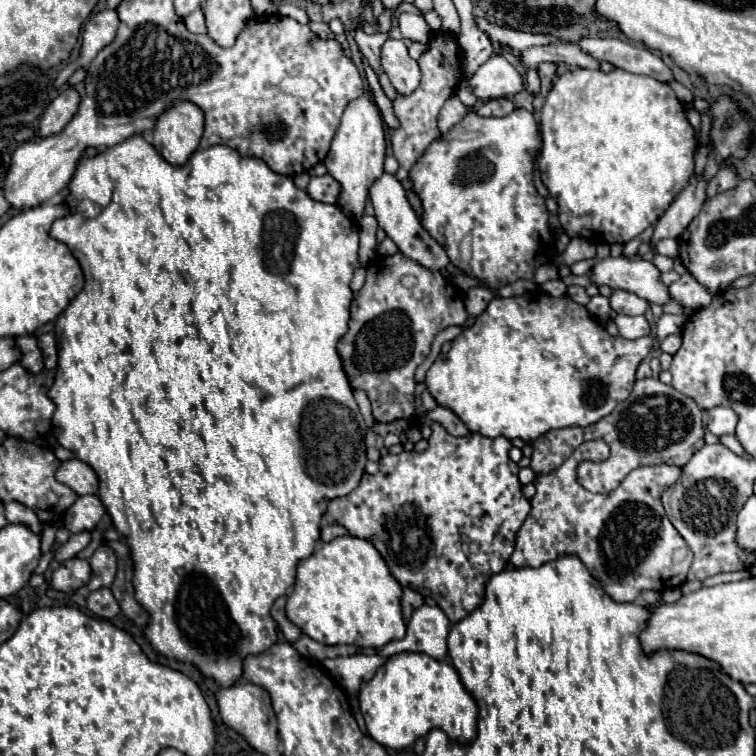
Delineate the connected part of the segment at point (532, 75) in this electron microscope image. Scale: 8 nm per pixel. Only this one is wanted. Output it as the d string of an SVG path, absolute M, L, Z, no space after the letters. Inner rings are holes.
M531 68L531 70L527 72L527 76L525 76L525 90L527 90L531 96L535 96L535 94L539 94L539 84L541 84L541 80L537 80L537 72Z

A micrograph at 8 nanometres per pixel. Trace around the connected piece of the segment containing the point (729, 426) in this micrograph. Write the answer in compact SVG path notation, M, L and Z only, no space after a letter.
M717 406L717 408L707 410L705 416L707 416L707 426L709 426L709 430L711 430L715 436L721 436L721 434L735 434L739 416L737 416L737 412L735 412L733 408Z

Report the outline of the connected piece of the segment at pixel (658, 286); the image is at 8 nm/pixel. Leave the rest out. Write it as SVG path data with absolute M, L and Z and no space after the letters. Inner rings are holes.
M607 256L597 260L591 268L591 282L607 284L615 290L627 290L651 304L663 306L671 296L667 286L659 280L659 270L645 260L629 260L625 256Z

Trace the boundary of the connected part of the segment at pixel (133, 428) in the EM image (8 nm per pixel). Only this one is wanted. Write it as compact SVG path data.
M141 134L131 136L129 140L115 144L111 148L107 148L105 152L93 156L93 158L81 158L77 164L77 170L69 182L69 194L65 194L63 204L67 206L69 214L63 218L57 218L49 230L49 236L67 244L67 248L71 250L71 254L75 256L75 260L79 262L81 270L83 270L83 278L85 278L85 286L83 290L69 302L69 306L61 312L61 316L55 322L55 338L57 338L57 370L55 370L55 380L53 386L49 390L49 398L55 404L55 412L53 412L53 434L57 436L59 444L67 450L71 450L75 454L75 458L83 460L85 464L89 464L97 476L99 476L99 498L107 508L107 514L113 520L113 526L125 536L125 542L131 548L131 556L135 562L135 576L133 576L133 586L135 586L135 598L139 600L139 604L149 612L151 622L147 624L145 636L147 640L153 644L153 648L157 652L161 652L167 658L175 658L175 660L183 660L183 662L191 662L195 664L205 676L217 680L221 686L233 686L239 676L241 676L241 662L245 656L249 654L257 654L257 652L265 652L269 646L273 646L277 642L277 624L273 624L273 620L269 620L269 608L273 604L275 598L279 598L281 594L285 594L293 582L295 582L295 572L297 572L297 564L299 560L307 558L313 554L317 542L319 542L319 522L323 518L323 510L329 504L331 498L337 496L345 496L349 494L353 488L357 488L361 476L363 476L363 468L367 462L365 456L365 434L367 434L367 424L359 412L359 406L353 398L353 392L349 388L349 380L345 376L345 372L341 372L341 360L337 356L335 344L337 340L345 334L347 322L349 322L349 306L353 300L353 292L349 288L351 278L357 270L359 264L359 234L357 234L357 224L343 214L343 210L337 204L323 204L317 202L313 198L309 198L309 194L301 188L295 186L291 176L283 176L273 172L263 160L259 158L251 158L251 156L239 156L233 148L217 144L205 150L195 150L191 154L191 158L183 164L183 166L173 166L169 164L149 142L143 140Z

